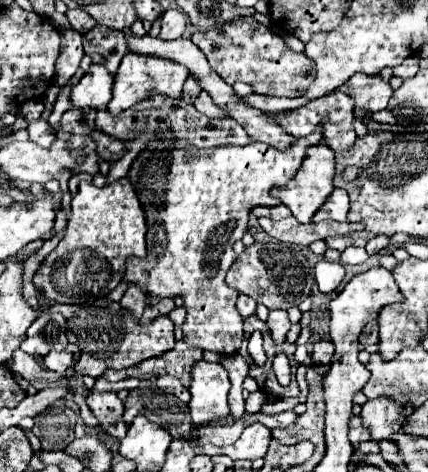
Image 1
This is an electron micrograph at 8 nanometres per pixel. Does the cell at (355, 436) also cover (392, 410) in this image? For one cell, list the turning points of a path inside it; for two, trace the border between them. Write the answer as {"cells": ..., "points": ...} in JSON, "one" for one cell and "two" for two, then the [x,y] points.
{"cells":"two","points":[[361,415],[363,424],[365,424],[366,427],[370,428],[371,438]]}

